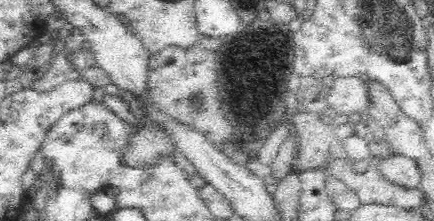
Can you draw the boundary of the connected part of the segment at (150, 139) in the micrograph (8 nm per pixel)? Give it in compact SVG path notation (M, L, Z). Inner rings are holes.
M134 127L137 134L133 139L132 145L126 150L123 155L123 160L126 165L138 167L138 165L146 165L152 157L156 157L158 153L167 153L172 155L172 143L162 135L160 130L155 127L149 129L137 129Z

